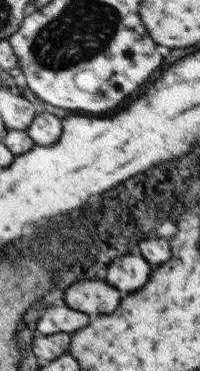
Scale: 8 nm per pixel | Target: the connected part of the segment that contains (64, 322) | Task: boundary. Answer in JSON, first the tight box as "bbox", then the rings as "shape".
{"bbox":[38,308,88,334],"shape":[[[48,308],[38,318],[38,332],[58,334],[58,332],[76,332],[88,324],[88,316],[74,312],[72,308]]]}

